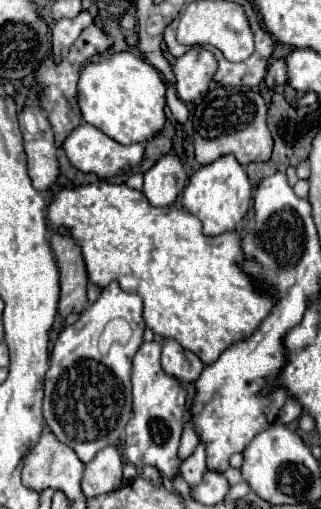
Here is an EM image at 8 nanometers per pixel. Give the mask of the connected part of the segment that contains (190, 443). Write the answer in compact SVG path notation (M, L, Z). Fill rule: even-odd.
M188 416L186 424L184 424L184 434L182 434L182 440L180 440L180 456L190 456L194 452L198 444L198 436L194 432L194 416Z

